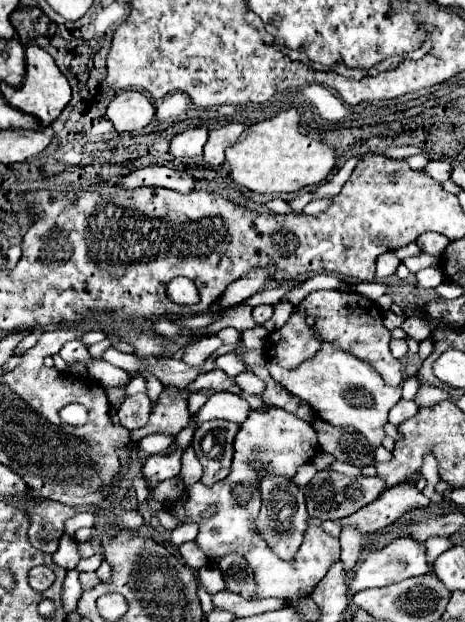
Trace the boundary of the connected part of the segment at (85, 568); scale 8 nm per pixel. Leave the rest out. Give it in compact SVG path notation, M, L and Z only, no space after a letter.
M95 554L95 556L91 556L91 558L79 560L77 570L79 570L79 572L95 572L101 562L103 562L103 556L101 556L101 554Z

